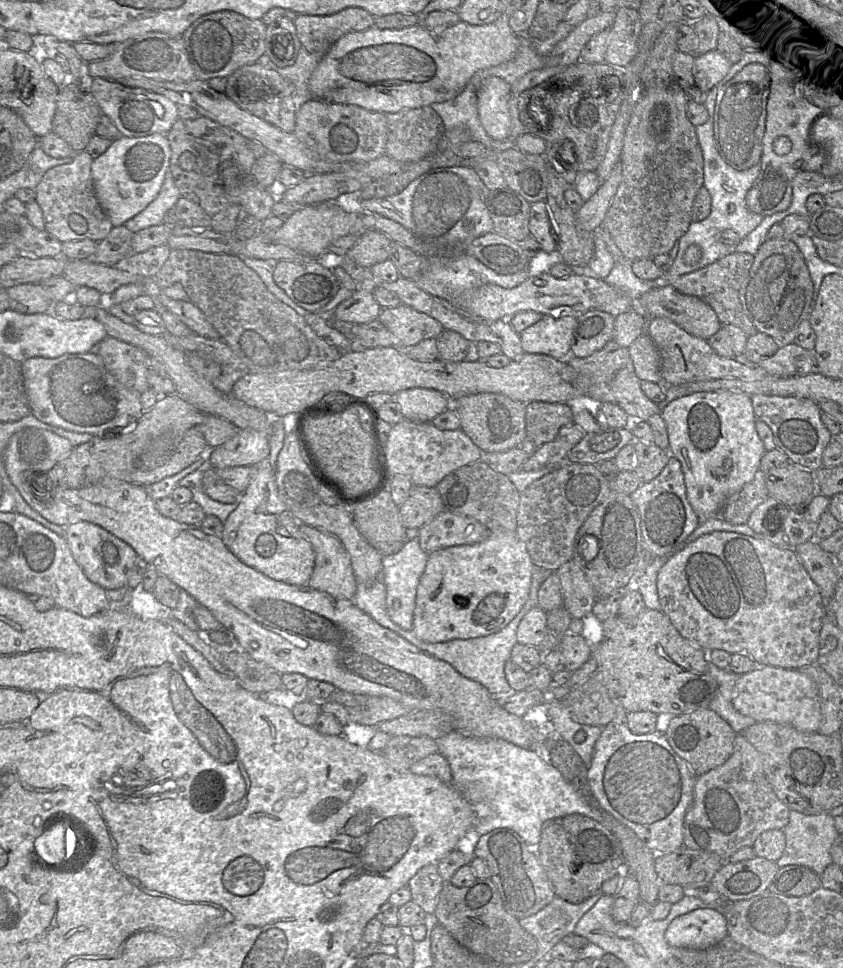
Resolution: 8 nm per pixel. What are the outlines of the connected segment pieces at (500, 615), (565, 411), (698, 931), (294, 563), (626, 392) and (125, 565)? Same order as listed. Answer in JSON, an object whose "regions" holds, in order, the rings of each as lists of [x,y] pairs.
{"regions":[[[[491,530],[481,542],[443,548],[428,555],[416,592],[412,631],[421,641],[440,643],[500,631],[529,597],[535,566],[516,532]]],[[[522,402],[525,406],[526,437],[536,445],[556,439],[563,425],[573,423],[573,414],[565,402]]],[[[702,908],[678,916],[668,926],[665,940],[672,948],[707,949],[728,936],[725,916]]],[[[268,458],[266,462],[247,467],[253,467],[253,477],[239,499],[237,508],[224,522],[221,540],[241,562],[269,578],[290,585],[307,586],[315,565],[315,552],[310,542],[300,532],[300,523],[279,497],[275,482],[275,467],[269,464]]],[[[611,339],[602,348],[594,351],[588,356],[575,357],[569,352],[568,355],[559,360],[566,362],[577,372],[577,379],[574,381],[574,387],[578,395],[586,395],[594,402],[609,402],[616,404],[628,415],[635,416],[644,421],[647,421],[652,415],[660,413],[660,404],[651,401],[640,388],[640,380],[635,375],[628,348],[621,347],[614,340]]],[[[86,521],[66,526],[65,539],[74,560],[91,582],[105,590],[127,587],[128,578],[138,557],[129,544],[104,528]]]]}

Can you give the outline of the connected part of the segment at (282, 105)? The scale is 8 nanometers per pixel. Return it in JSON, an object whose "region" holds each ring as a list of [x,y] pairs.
{"region":[[[248,64],[226,77],[224,94],[240,109],[262,119],[285,132],[292,132],[295,126],[294,95],[290,94],[288,83],[276,72],[262,65]]]}

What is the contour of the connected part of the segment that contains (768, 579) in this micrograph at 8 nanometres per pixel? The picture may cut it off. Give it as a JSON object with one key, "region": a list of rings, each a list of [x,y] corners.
{"region":[[[710,532],[699,536],[680,551],[667,556],[665,563],[658,572],[656,585],[660,610],[669,618],[681,636],[704,651],[721,649],[729,654],[744,654],[758,665],[790,669],[799,669],[802,666],[817,662],[819,657],[820,630],[825,613],[826,600],[821,596],[818,586],[804,569],[794,549],[780,548],[771,542],[736,532]]]}

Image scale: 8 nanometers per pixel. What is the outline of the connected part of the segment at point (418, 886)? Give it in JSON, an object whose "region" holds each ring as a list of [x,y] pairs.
{"region":[[[428,864],[422,867],[408,882],[408,888],[415,904],[428,914],[434,914],[444,881],[437,865]]]}

